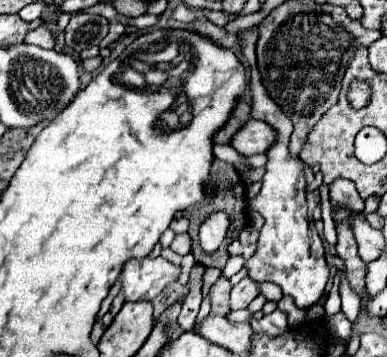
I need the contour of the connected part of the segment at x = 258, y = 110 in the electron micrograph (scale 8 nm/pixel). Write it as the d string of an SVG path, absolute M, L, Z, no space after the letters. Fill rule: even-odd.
M248 32L240 36L240 44L244 46L244 56L252 64L250 74L250 90L252 90L252 118L264 120L278 132L278 142L266 152L268 164L266 174L262 178L262 190L258 196L248 200L248 210L256 210L264 218L264 226L260 230L260 240L256 246L254 256L246 262L246 268L250 270L250 278L256 282L274 282L282 288L284 296L294 298L294 304L302 310L308 310L312 304L316 304L326 288L328 282L328 264L324 258L324 244L312 224L312 218L308 216L306 208L306 182L304 172L298 160L294 160L288 152L288 140L292 134L292 122L290 118L280 110L280 106L266 94L258 70L256 70L256 38L258 32Z

